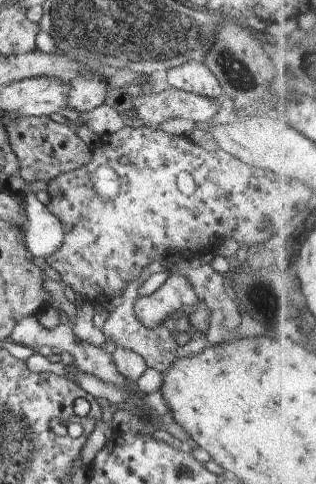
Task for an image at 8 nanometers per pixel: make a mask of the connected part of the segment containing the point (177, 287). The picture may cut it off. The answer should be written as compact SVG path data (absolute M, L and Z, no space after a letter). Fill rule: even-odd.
M171 274L153 294L138 298L133 314L148 329L158 329L184 304L197 305L198 296L184 276Z

